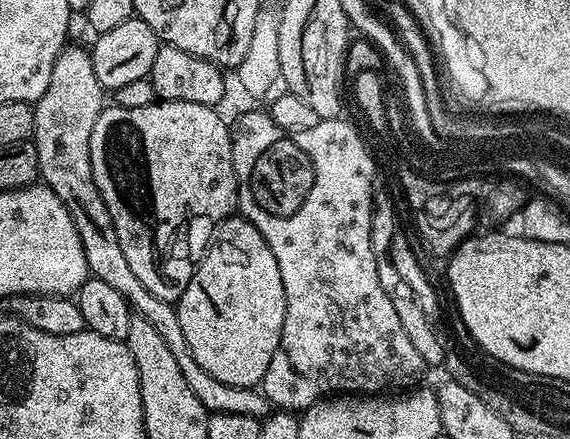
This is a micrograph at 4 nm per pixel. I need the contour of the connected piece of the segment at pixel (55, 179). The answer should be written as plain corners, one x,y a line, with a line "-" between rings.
74,45
64,47
63,52
57,57
57,61
53,61
49,89
45,89
45,93
40,97
38,103
34,104
33,142
39,158
39,179
49,189
53,189
53,193
57,193
57,197
61,197
65,209
69,209
69,217
73,217
73,225
77,229
77,235
81,237
81,249
85,249
88,272
94,278
113,285
113,289
117,289
117,293
121,293
121,297
125,297
132,312
145,317
145,321
149,321
149,325
153,325
153,329
157,329
157,333
161,333
165,346
173,352
177,365
181,365
181,373
185,373
185,381
189,384
189,389
193,389
197,401
201,401
201,405
205,405
205,409
209,413
251,415
257,420
262,420
269,411
267,396
263,394
262,390
255,387
225,385
225,381
217,381
217,377
209,377
209,373
205,373
205,369
201,369
201,365
197,365
197,361
193,361
193,353
189,353
189,345
186,343
185,333
181,329
176,304
161,301
161,297
153,297
153,293
149,293
149,289
145,289
145,285
141,285
141,281
137,281
133,269
129,269
129,261
125,261
125,253
121,253
121,241
117,241
117,229
113,229
113,217
109,217
109,209
105,209
105,201
101,197
101,193
97,189
97,181
93,177
91,150
89,149
89,141
93,137
93,125
97,125
97,117
103,112
105,106
103,95
105,96
105,88
101,85
101,81
97,81
97,73
93,73
90,50
83,48
82,51
81,48
74,47

